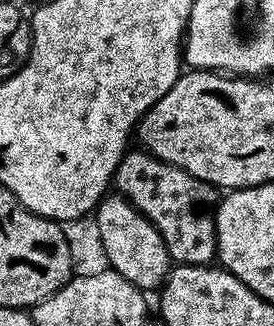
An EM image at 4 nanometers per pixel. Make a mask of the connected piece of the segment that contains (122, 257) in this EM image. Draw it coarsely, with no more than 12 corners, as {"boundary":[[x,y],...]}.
{"boundary":[[125,197],[92,220],[105,264],[161,290],[172,262],[160,231]]}

